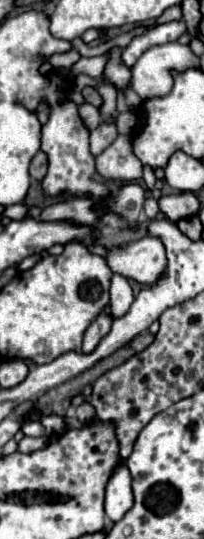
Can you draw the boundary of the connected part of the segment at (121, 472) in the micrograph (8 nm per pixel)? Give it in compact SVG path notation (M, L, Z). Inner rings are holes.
M120 465L120 467L116 467L116 471L112 473L112 477L110 477L108 485L106 485L104 509L106 509L108 519L114 521L114 523L118 523L134 503L130 483L132 483L132 477L130 477L128 467Z

